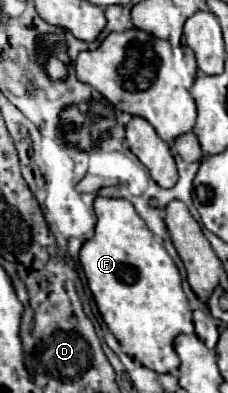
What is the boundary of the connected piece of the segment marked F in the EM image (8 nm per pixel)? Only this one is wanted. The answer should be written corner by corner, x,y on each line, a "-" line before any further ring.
96,197
94,211
98,217
96,233
82,245
79,265
88,279
88,287
94,295
98,311
102,313
108,329
114,333
126,355
138,359
144,367
156,373
174,373
180,365
180,359
174,351
174,337
180,333
194,333
192,313
195,307
188,305
188,299
182,291
180,271
166,253
164,245
156,241
144,219
140,219
130,201

